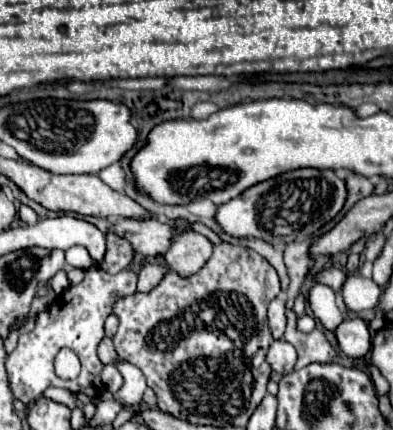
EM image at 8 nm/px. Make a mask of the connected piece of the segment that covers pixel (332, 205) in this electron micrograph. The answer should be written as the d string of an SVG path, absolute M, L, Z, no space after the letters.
M299 168L259 182L241 192L237 198L221 204L215 212L215 220L223 232L235 238L257 238L265 242L279 238L283 244L287 244L317 234L343 210L345 200L345 180L341 180L333 170Z

